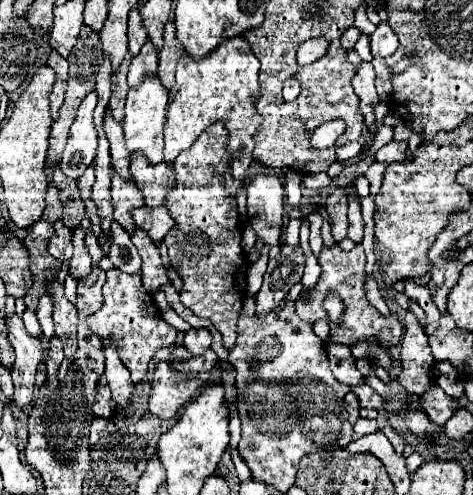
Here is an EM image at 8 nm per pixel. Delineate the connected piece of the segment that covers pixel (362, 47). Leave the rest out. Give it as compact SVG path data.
M361 35L354 46L354 50L358 53L360 58L364 61L371 62L373 56L370 52L369 47L369 37L366 35Z

